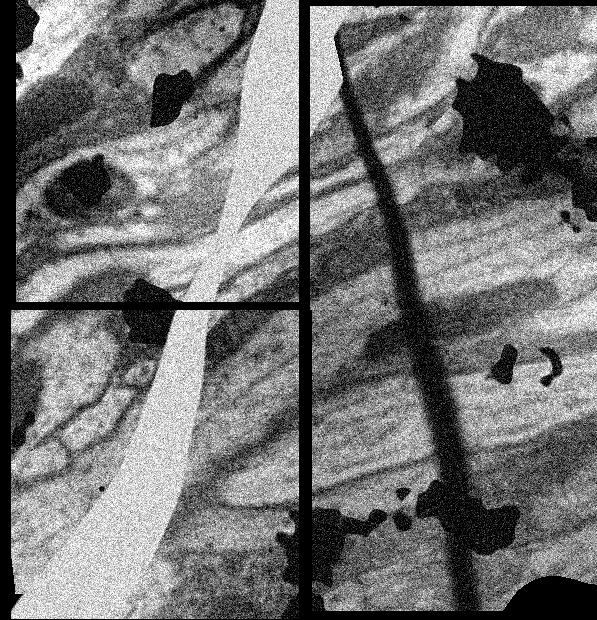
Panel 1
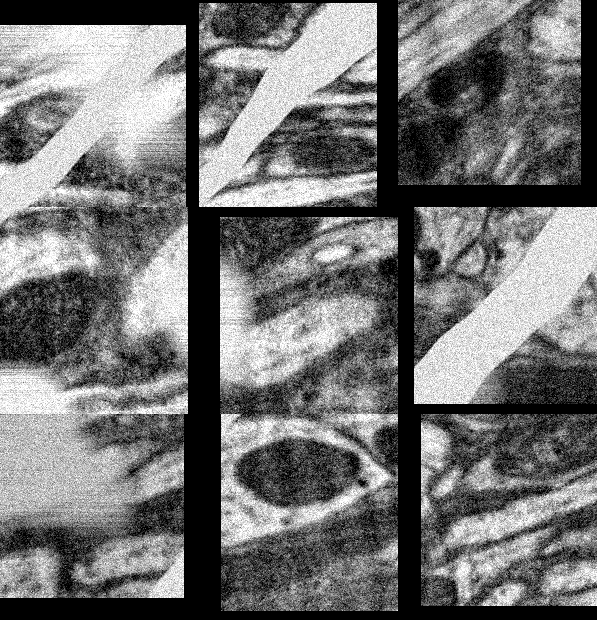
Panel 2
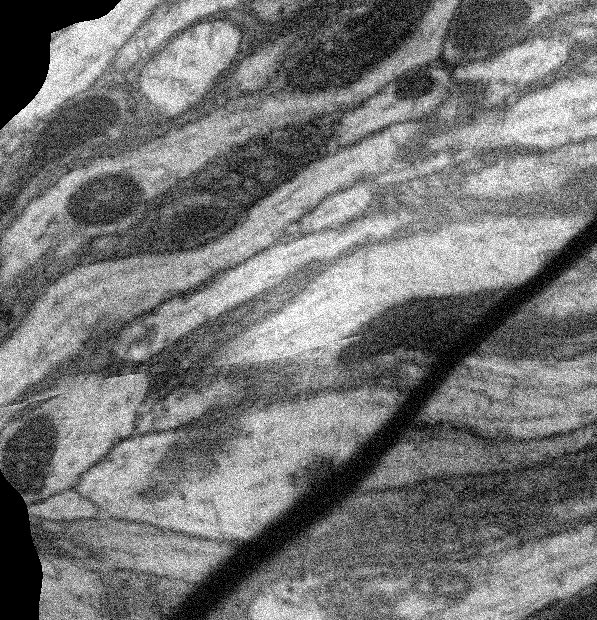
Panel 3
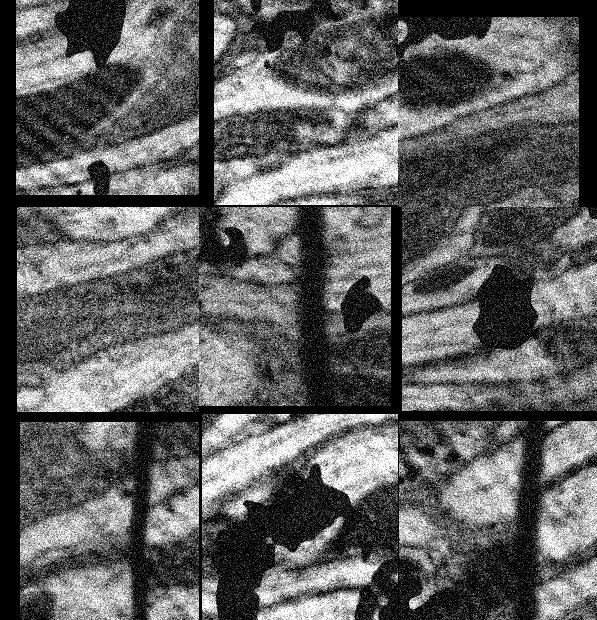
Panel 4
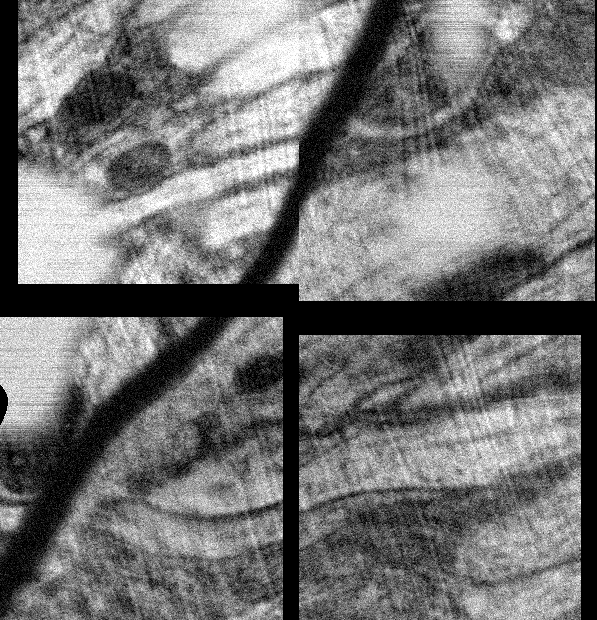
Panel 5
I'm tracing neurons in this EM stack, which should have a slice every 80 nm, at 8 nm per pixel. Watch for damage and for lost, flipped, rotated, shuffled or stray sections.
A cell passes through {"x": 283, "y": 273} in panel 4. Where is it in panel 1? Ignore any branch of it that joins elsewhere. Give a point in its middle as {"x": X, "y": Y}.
{"x": 50, "y": 459}

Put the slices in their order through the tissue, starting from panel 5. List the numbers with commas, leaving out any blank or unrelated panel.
5, 1, 3, 4, 2

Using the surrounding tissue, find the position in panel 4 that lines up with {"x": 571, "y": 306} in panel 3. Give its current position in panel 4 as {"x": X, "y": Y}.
{"x": 171, "y": 106}

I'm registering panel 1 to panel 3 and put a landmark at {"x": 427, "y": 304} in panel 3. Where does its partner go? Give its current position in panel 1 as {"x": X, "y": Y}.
{"x": 440, "y": 298}

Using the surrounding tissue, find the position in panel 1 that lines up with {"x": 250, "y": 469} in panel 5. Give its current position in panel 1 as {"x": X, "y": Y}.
{"x": 369, "y": 430}

